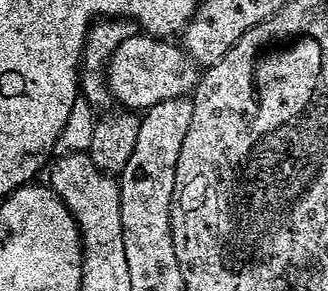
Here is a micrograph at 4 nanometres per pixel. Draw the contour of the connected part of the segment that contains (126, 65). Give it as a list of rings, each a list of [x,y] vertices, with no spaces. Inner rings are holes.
[[[136,35],[125,39],[113,51],[111,60],[107,62],[105,70],[107,75],[107,86],[111,88],[112,98],[120,101],[122,108],[127,111],[146,111],[165,99],[186,97],[199,84],[201,76],[200,66],[191,60],[191,56],[178,44],[167,39],[160,39],[150,35]]]

